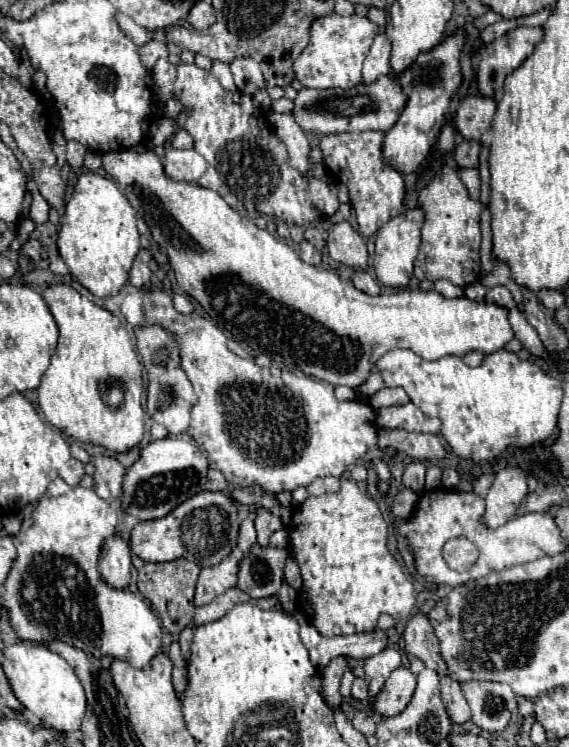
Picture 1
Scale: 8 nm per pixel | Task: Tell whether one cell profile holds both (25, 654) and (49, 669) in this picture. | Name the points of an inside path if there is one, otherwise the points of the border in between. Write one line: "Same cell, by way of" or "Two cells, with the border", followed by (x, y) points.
Same cell, by way of (39, 660)

